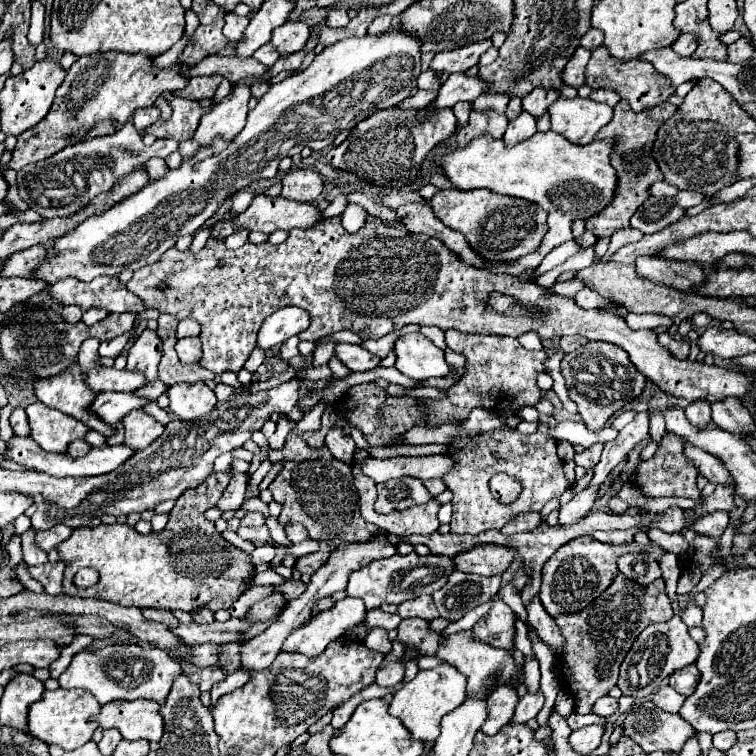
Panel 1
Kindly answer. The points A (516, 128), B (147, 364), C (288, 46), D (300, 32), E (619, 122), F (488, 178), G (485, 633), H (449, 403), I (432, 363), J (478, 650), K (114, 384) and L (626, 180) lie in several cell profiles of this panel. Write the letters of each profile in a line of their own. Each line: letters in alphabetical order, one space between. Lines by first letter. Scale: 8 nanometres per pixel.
A
B
C D
E L
F
G
H
I
J
K

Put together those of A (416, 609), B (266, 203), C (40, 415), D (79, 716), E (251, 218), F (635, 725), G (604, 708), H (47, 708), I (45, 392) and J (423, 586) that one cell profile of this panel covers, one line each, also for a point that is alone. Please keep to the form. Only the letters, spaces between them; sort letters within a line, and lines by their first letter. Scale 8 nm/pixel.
A
B E
C
D H
F
G
I
J

